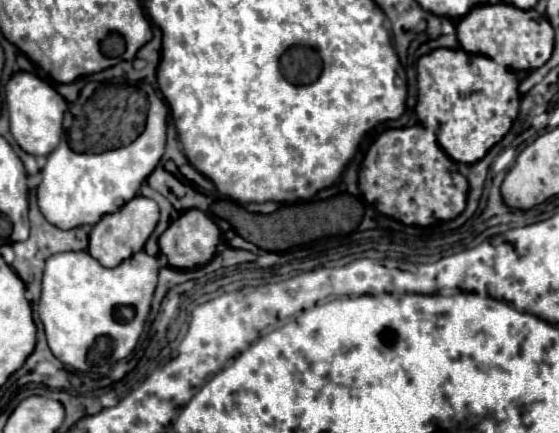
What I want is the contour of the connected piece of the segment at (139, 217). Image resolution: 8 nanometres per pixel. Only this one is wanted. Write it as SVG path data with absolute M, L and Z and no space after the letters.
M136 196L132 198L126 206L122 206L118 212L114 214L106 214L90 232L90 244L88 244L88 252L92 258L96 258L102 266L106 268L116 268L122 260L130 258L132 254L136 254L138 250L144 248L148 236L152 234L152 230L156 228L158 222L158 204L150 198L144 196Z

